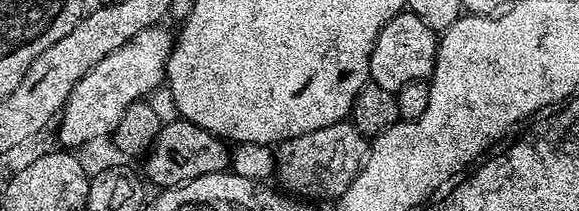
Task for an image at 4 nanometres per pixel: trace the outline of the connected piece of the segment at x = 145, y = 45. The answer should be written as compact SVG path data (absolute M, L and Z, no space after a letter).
M159 24L139 31L135 39L127 39L119 51L111 51L107 59L99 59L99 63L75 83L59 114L61 126L57 129L57 137L66 150L77 151L91 139L113 134L119 119L123 119L123 111L127 111L131 103L148 98L166 80L175 33L165 28L164 24Z

